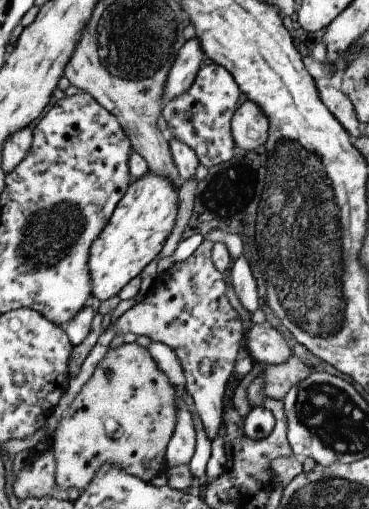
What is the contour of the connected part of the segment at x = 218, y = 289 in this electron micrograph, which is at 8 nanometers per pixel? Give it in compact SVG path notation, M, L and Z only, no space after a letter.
M203 240L187 259L175 262L166 271L157 274L144 298L99 334L96 343L82 362L79 372L69 376L67 389L63 391L61 399L45 420L47 431L41 436L41 442L49 441L51 433L57 429L62 419L63 411L69 407L85 380L93 373L94 365L108 350L109 341L119 333L145 335L151 342L164 343L176 353L184 373L185 391L193 401L203 431L210 442L217 437L223 423L223 394L239 351L242 333L241 319L225 298L226 288L222 273L213 265L210 258L213 244L211 241Z

